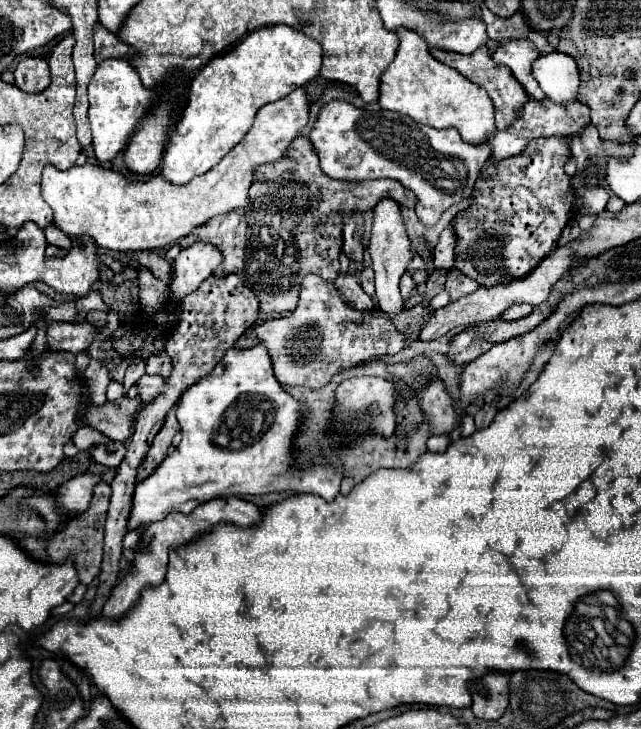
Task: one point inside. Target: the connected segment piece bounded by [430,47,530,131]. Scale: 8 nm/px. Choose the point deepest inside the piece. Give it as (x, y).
(506, 93)

